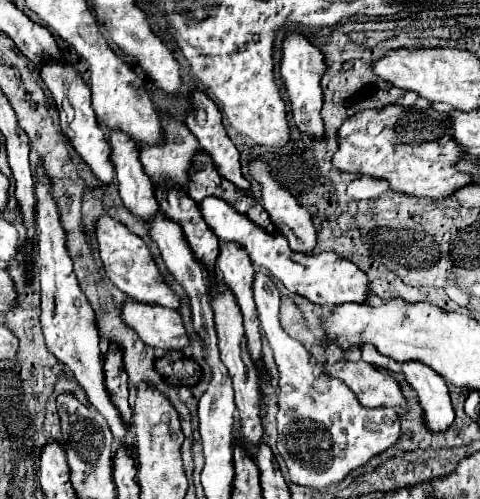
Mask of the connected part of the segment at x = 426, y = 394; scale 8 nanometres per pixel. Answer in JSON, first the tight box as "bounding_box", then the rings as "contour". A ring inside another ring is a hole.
{"bounding_box":[361,348,455,432],"contour":[[[361,348],[361,352],[365,362],[403,374],[407,384],[419,396],[419,404],[423,408],[423,422],[431,432],[449,430],[455,420],[449,390],[447,384],[443,384],[443,380],[439,380],[439,376],[431,372],[431,368],[423,368],[423,364],[399,364],[395,360],[387,360],[387,356],[379,356],[375,348]]]}

